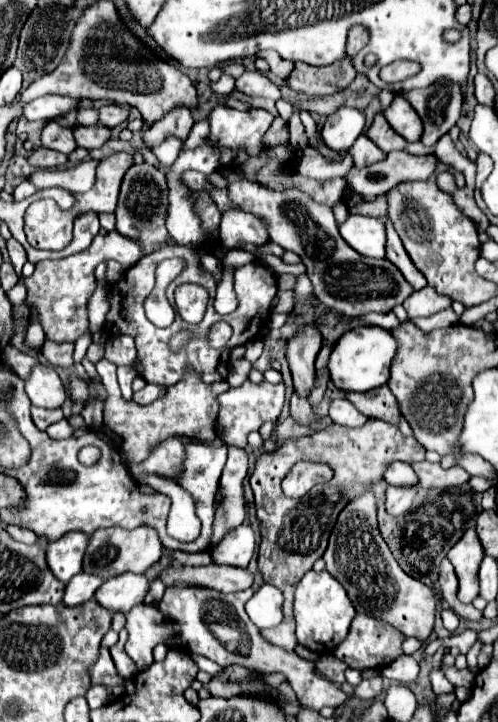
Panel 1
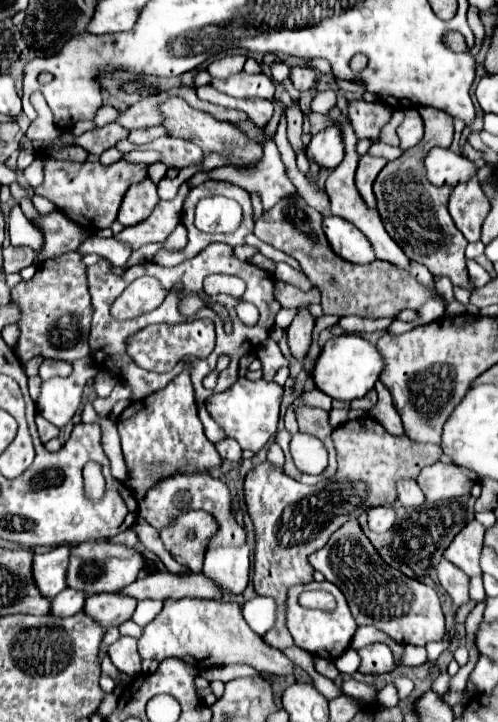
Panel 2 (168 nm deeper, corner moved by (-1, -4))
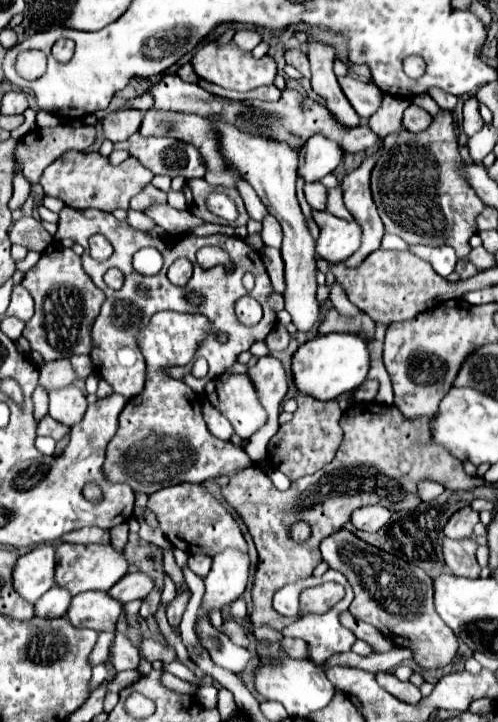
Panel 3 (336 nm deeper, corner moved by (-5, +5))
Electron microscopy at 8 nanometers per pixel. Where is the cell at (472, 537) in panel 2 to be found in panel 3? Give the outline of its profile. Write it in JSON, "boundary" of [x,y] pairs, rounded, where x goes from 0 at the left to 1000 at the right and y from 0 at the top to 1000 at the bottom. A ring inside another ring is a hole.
{"boundary":[[[928,702],[892,727],[892,741],[908,744],[908,747],[948,744],[948,733],[952,733],[956,724],[960,724],[960,711],[948,708],[944,702]]]}

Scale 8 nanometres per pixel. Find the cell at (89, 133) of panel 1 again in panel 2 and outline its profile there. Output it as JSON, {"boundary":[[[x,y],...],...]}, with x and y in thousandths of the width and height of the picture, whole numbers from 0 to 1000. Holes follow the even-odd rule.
{"boundary":[[[217,172],[209,177],[189,177],[181,183],[169,183],[165,188],[157,191],[145,191],[141,186],[129,186],[129,199],[153,199],[153,202],[165,202],[169,208],[177,208],[181,213],[193,213],[201,216],[209,208],[225,205],[237,194],[253,191],[257,188],[257,180],[249,180],[241,172]]]}

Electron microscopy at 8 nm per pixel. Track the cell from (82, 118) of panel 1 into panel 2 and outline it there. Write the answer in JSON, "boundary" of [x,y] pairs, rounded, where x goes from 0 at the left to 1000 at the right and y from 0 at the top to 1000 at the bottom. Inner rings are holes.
{"boundary":[[[201,147],[185,169],[189,169],[197,177],[201,177],[201,175],[213,175],[213,172],[221,172],[221,169],[233,166],[233,158],[237,158],[233,150],[225,150],[225,147]]]}

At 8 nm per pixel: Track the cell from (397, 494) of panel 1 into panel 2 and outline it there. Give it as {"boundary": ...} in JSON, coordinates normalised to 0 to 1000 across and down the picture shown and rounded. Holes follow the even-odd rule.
{"boundary":[[[759,701],[739,709],[739,726],[751,737],[775,737],[795,723],[795,706],[787,701]]]}

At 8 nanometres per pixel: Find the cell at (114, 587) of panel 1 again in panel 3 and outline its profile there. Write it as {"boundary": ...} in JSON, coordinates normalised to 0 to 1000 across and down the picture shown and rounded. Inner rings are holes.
{"boundary":[[[173,819],[145,827],[133,846],[137,860],[157,871],[193,871],[197,877],[229,877],[245,838],[233,830],[217,827],[209,819]]]}

